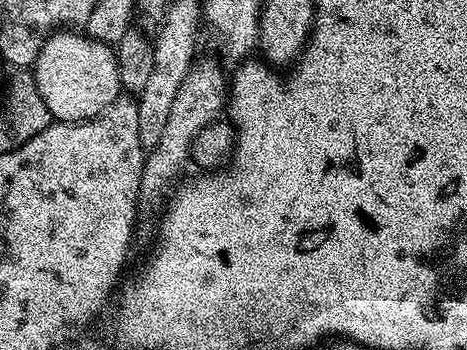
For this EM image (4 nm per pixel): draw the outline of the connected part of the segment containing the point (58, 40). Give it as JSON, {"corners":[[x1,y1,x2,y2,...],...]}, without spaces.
{"corners":[[56,31,41,47,39,58,33,66,37,91,41,91,41,99,45,99,45,107,49,107,55,121,91,121,109,103,121,96,121,86,117,75,117,59,115,49,104,41,94,41,83,31]]}

